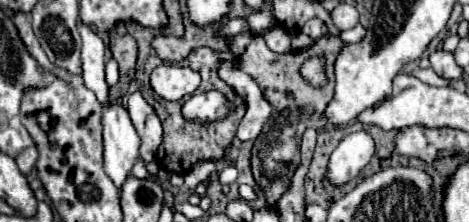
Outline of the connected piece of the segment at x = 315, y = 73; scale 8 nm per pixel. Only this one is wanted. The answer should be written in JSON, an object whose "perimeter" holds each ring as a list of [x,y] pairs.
{"perimeter":[[[312,57],[304,62],[302,75],[304,75],[312,85],[324,85],[324,83],[326,83],[324,67],[325,63],[321,57]]]}

